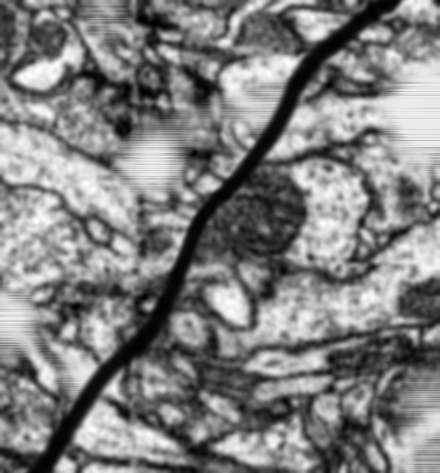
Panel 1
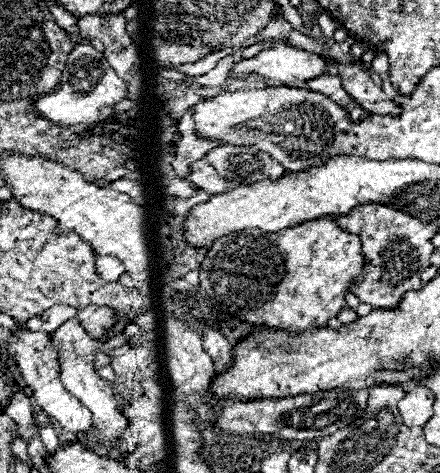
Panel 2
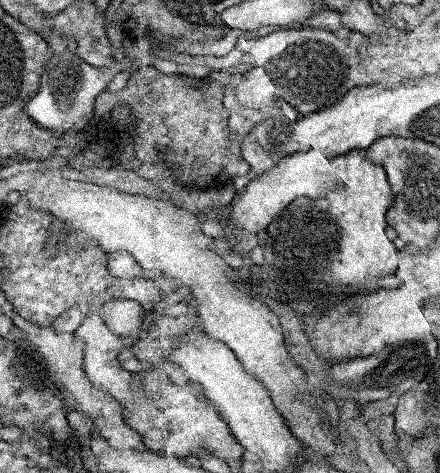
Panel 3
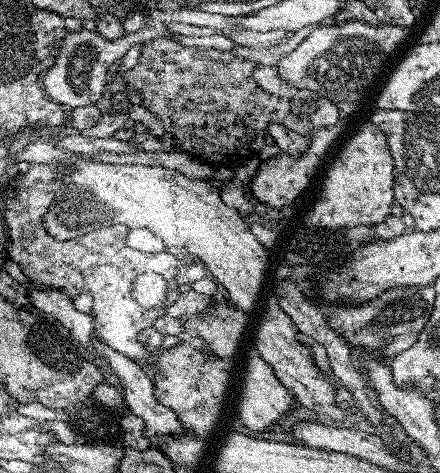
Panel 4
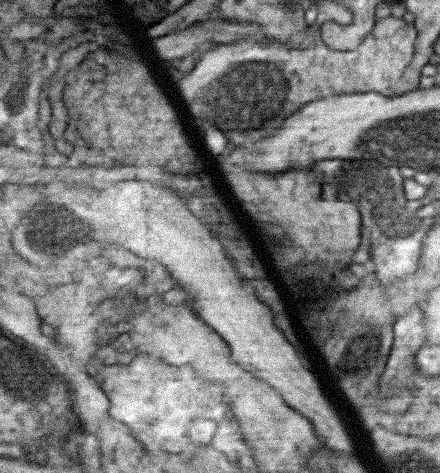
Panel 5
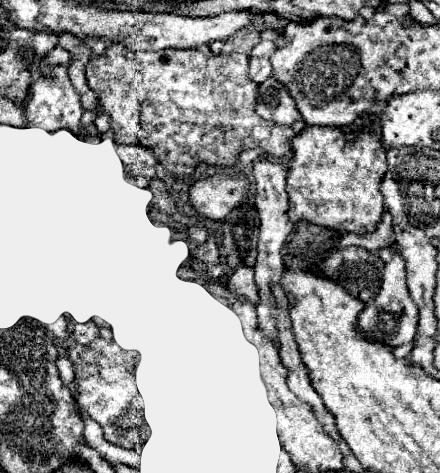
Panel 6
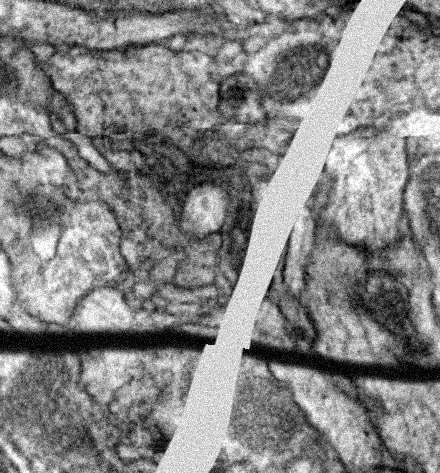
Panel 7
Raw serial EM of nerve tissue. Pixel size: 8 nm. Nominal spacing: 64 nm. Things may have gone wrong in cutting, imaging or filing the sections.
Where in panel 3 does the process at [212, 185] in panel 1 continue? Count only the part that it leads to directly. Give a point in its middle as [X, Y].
[200, 201]

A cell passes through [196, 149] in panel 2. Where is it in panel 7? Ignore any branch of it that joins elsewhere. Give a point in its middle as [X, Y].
[229, 59]

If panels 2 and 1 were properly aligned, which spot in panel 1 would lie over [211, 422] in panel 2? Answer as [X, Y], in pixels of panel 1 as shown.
[261, 365]

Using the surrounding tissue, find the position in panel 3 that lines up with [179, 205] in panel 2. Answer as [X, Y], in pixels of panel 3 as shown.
[238, 184]

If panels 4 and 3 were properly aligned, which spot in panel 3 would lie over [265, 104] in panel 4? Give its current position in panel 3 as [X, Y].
[239, 129]

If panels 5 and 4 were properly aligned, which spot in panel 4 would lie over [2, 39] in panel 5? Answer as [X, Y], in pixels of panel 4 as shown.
[67, 20]

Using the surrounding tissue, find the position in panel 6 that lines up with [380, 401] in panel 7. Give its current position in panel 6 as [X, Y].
[347, 411]

